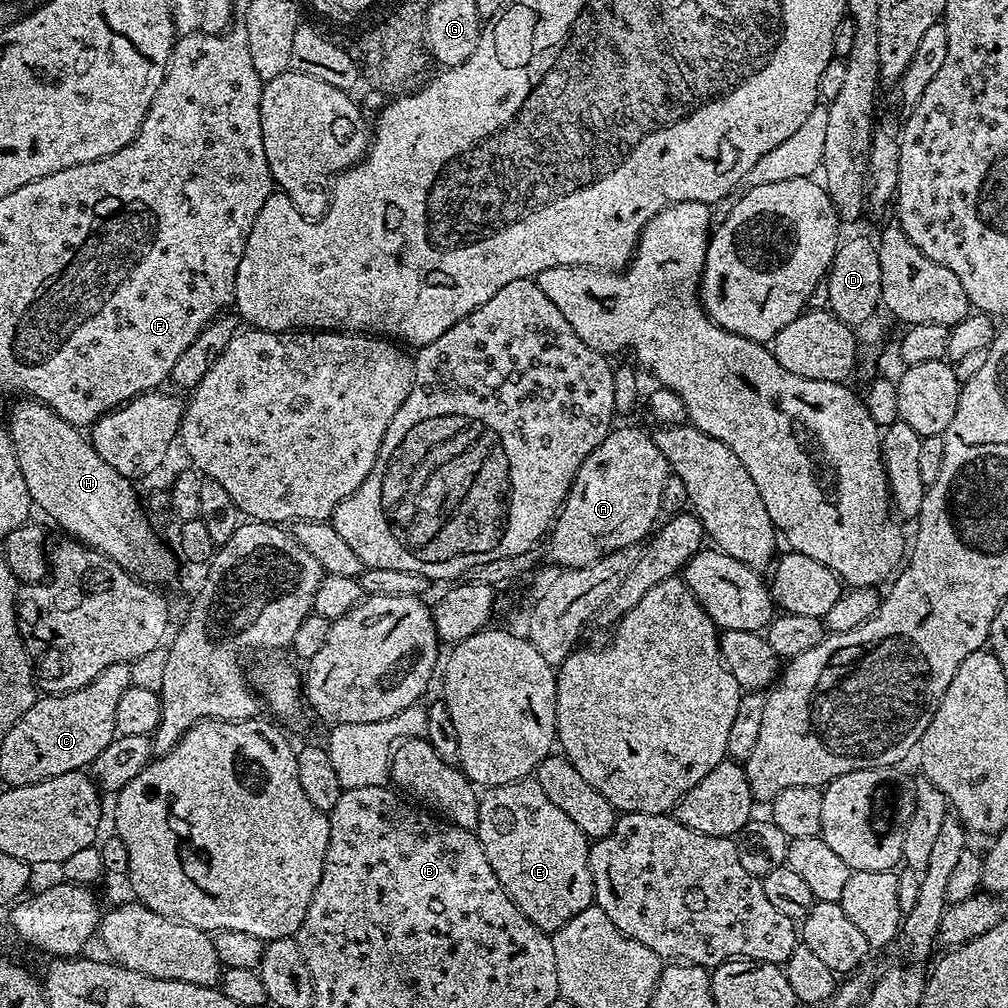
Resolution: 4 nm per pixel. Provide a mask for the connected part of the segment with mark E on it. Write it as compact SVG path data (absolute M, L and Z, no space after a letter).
M525 778L515 780L513 784L499 784L493 788L485 787L479 793L479 798L478 822L474 831L480 840L482 850L486 854L486 862L490 862L490 870L494 870L498 882L506 890L509 898L518 906L518 910L522 910L522 914L526 914L526 918L530 918L530 922L534 922L534 926L538 926L544 932L551 934L558 931L562 926L566 926L566 922L570 922L570 918L574 918L574 914L582 914L582 910L593 907L596 891L594 890L594 878L590 874L590 858L588 857L590 841L588 836L582 834L582 830L578 830L578 825L558 806L554 806L554 802L550 802L550 798L546 798L542 786L538 786L535 779Z

